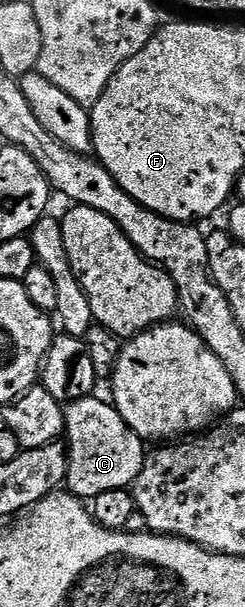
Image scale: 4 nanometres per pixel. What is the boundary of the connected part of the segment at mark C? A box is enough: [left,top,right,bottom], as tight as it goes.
[64,396,148,500]

